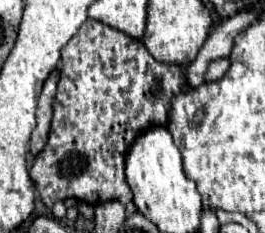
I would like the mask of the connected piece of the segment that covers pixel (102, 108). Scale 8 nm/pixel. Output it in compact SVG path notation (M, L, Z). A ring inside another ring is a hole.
M87 19L77 31L77 35L61 49L61 61L63 61L63 69L53 103L51 133L47 145L35 157L35 163L29 171L31 181L41 201L49 209L57 201L65 201L65 199L77 199L89 205L99 205L105 201L119 199L123 205L127 205L131 203L133 195L123 175L125 153L131 147L133 139L143 129L151 125L167 123L171 97L175 95L177 89L181 91L187 89L183 81L183 69L179 65L157 63L153 55L145 49L143 41L133 41L125 33L95 19Z

